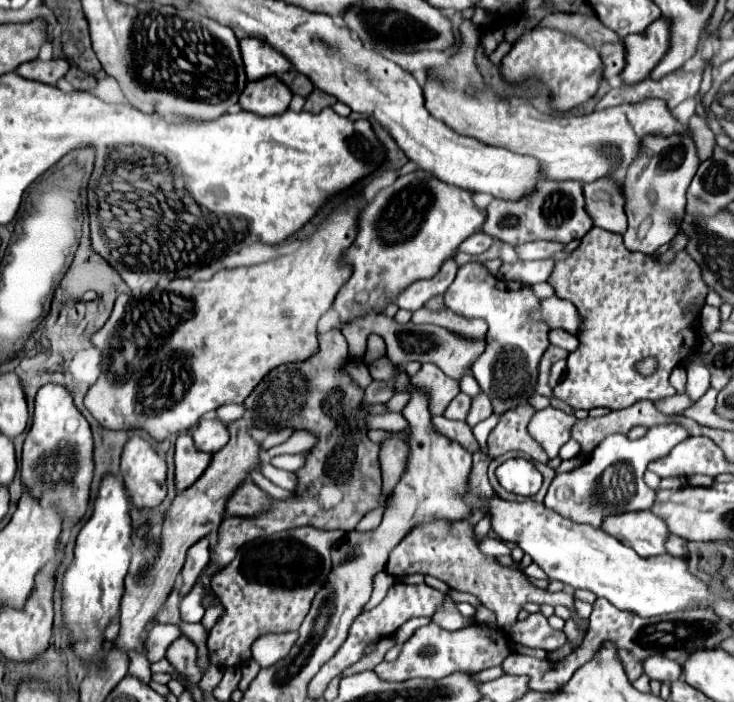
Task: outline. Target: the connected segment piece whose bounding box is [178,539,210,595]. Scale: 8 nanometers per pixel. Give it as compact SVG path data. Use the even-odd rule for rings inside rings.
M200 539L200 543L194 543L194 547L188 551L186 563L182 567L182 573L180 573L182 583L178 587L180 595L190 593L190 589L196 585L198 575L208 565L208 561L210 561L210 543L208 539Z

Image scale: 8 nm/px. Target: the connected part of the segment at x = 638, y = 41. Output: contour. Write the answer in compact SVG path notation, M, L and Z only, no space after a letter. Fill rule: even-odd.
M664 19L654 21L644 33L624 37L626 65L622 69L622 83L634 85L644 81L658 65L670 47L670 25Z

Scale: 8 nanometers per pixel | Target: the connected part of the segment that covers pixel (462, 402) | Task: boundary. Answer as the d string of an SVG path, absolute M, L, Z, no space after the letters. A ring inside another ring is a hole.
M464 393L456 395L456 397L450 401L450 405L448 405L448 409L446 409L444 417L464 421L464 419L466 419L466 415L468 415L468 411L470 411L470 403L472 403L472 399L470 399L468 395L464 395Z

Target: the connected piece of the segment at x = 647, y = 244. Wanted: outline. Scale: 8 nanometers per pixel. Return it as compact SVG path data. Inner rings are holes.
M646 135L644 137L640 145L640 155L624 177L624 199L626 199L626 215L628 215L628 231L624 233L624 245L628 251L656 253L658 247L674 239L674 235L678 233L680 219L684 215L684 207L686 207L686 189L696 169L698 169L698 155L696 155L694 139L690 135L684 135L684 139L682 135L670 135L670 137Z

